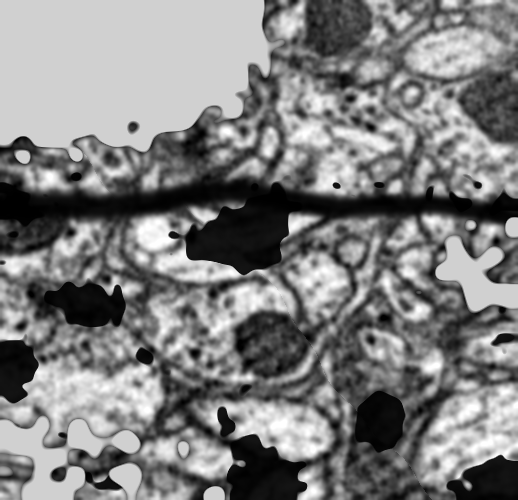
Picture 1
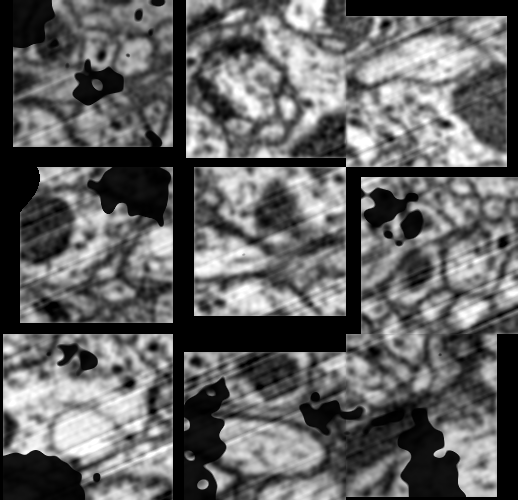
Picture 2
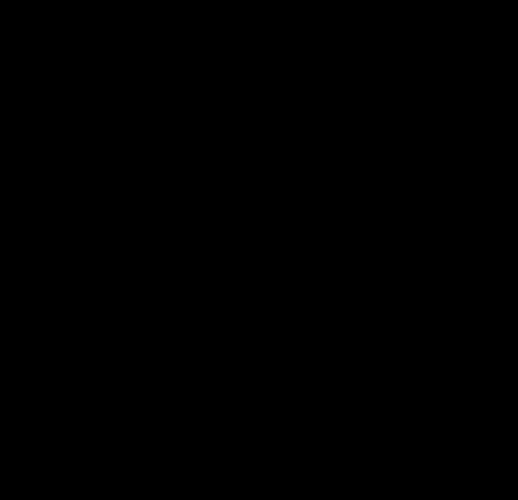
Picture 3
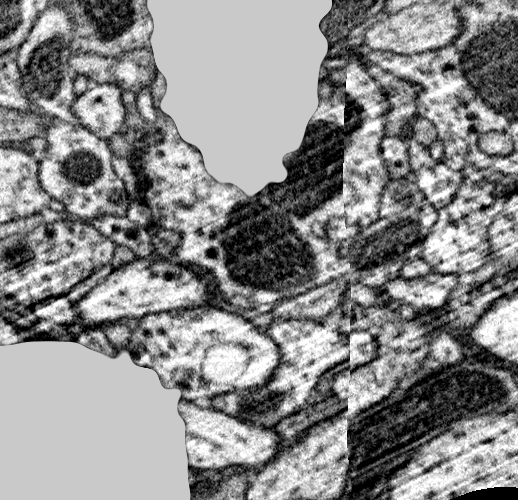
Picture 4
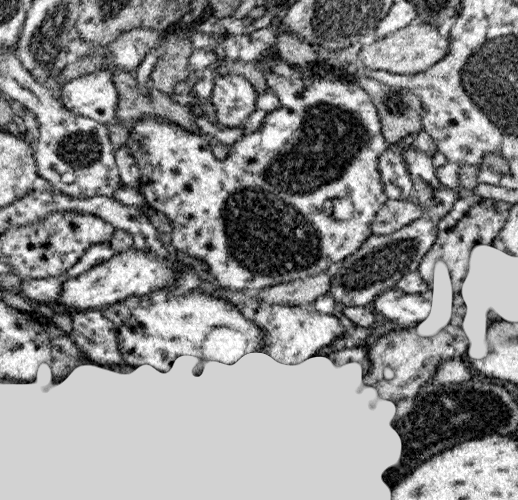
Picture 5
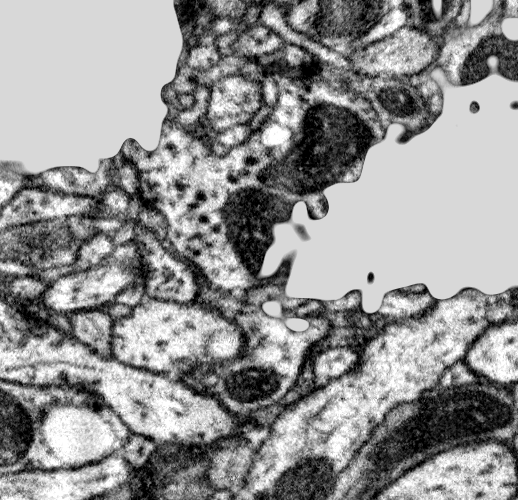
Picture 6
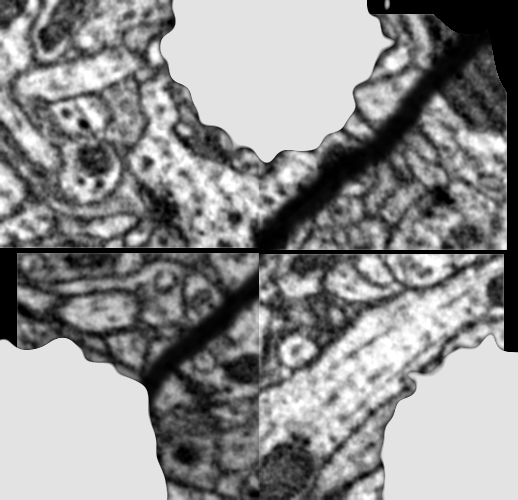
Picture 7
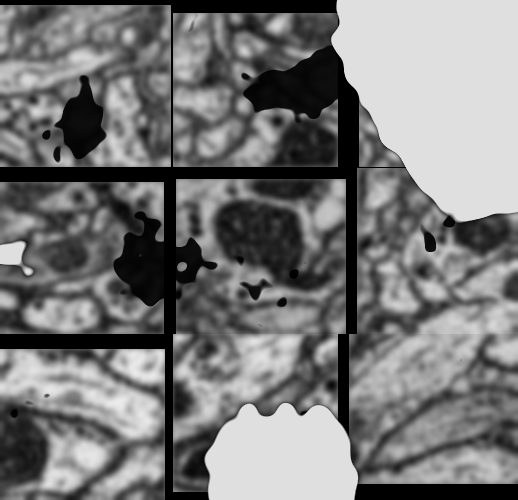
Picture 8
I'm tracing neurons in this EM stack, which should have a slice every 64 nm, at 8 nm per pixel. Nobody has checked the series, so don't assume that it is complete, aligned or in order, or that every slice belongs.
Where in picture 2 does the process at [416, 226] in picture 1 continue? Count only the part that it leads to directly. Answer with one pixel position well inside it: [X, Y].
[421, 275]

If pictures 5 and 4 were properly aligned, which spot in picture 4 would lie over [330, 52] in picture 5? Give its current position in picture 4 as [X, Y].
[331, 69]

